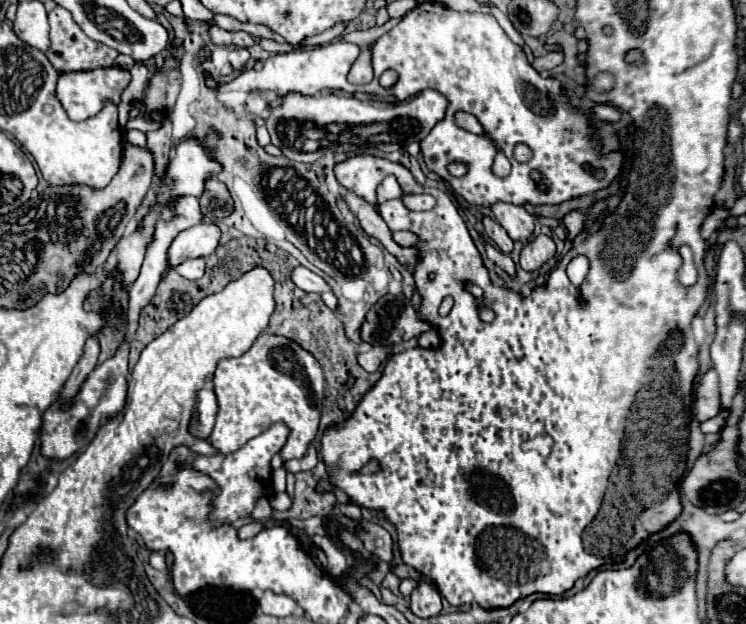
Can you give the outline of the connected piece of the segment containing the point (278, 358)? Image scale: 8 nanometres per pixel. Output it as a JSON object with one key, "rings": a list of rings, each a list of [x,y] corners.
{"rings":[[[261,333],[243,355],[221,359],[217,363],[213,385],[219,413],[211,433],[211,443],[221,453],[241,449],[249,439],[281,421],[291,431],[279,451],[281,459],[287,461],[305,457],[309,443],[317,435],[325,397],[325,377],[319,361],[299,343],[283,335]]]}

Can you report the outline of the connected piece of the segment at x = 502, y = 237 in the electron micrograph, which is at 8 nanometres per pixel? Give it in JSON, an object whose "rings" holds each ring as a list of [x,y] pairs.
{"rings":[[[483,217],[483,225],[485,225],[487,237],[489,237],[503,253],[511,253],[511,251],[513,251],[513,241],[511,241],[511,237],[507,235],[507,231],[505,231],[497,221],[493,221],[491,217]]]}

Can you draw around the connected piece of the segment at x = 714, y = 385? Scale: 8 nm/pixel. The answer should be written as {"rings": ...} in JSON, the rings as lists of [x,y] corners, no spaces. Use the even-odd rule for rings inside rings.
{"rings":[[[707,371],[697,389],[695,389],[695,417],[699,421],[707,421],[721,411],[721,393],[719,393],[719,377],[715,371]]]}

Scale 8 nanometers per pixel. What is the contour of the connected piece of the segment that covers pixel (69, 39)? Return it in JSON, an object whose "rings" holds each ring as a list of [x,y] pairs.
{"rings":[[[55,7],[49,13],[49,25],[51,25],[51,47],[45,53],[49,57],[49,61],[53,63],[53,67],[61,73],[69,73],[69,71],[93,71],[93,69],[109,69],[115,65],[115,57],[119,55],[117,49],[107,47],[103,43],[97,43],[93,39],[89,39],[81,27],[77,27],[77,23],[73,21],[71,13],[63,7]]]}

